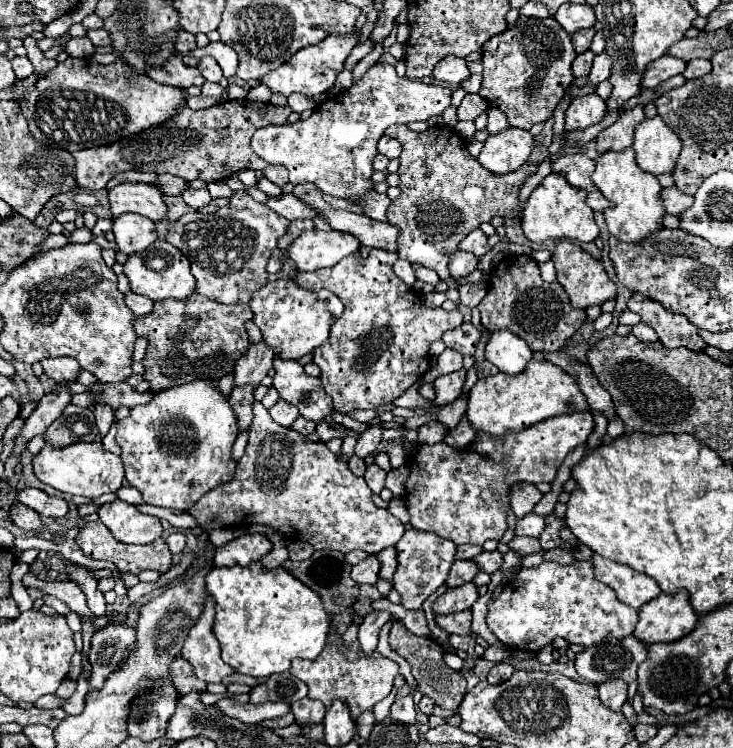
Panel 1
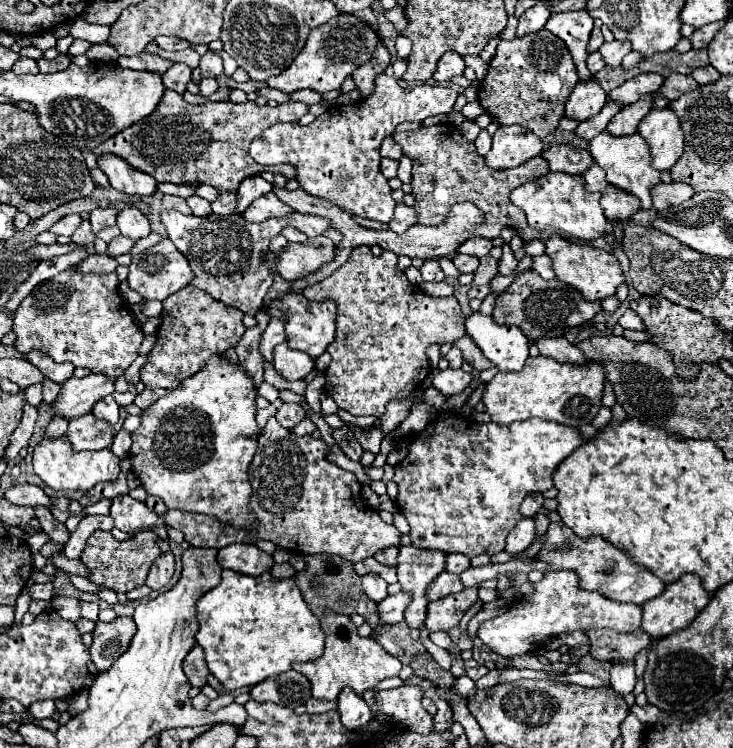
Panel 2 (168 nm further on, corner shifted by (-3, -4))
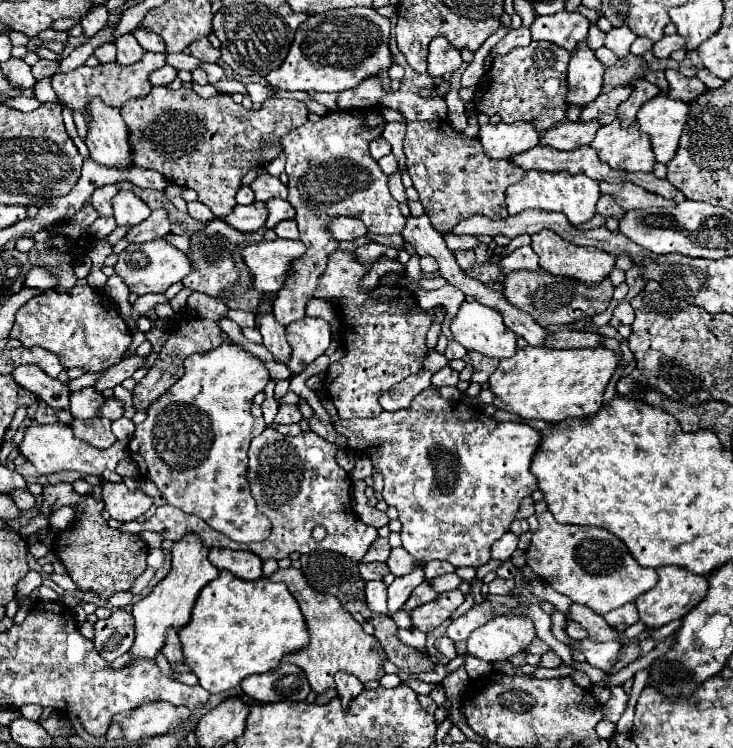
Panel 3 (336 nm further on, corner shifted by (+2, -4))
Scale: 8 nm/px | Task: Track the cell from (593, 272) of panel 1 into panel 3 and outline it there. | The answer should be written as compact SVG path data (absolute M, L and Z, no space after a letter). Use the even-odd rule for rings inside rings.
M544 229L540 233L534 233L532 235L532 249L538 253L540 257L540 267L552 275L564 275L564 277L574 277L578 279L580 283L584 283L586 287L596 287L600 285L610 273L612 269L616 267L614 261L616 257L608 255L606 251L598 251L594 247L580 247L580 245L574 245L566 239L562 239L558 233L550 231L550 229Z

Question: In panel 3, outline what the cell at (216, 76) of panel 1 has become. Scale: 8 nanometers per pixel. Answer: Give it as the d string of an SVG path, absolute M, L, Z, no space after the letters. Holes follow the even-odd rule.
M198 39L196 43L192 43L192 45L190 45L190 53L192 53L198 61L202 61L202 63L218 63L218 59L220 59L220 51L214 49L214 47L208 43L208 39Z

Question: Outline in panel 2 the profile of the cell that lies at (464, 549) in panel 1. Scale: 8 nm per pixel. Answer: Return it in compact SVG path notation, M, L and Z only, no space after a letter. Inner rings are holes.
M451 553L451 555L447 555L445 571L459 575L459 573L463 573L465 569L469 569L469 559L467 559L467 555L461 555L461 553Z

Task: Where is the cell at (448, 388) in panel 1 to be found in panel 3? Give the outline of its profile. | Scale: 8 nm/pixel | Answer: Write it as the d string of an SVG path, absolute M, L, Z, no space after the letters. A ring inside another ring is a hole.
M448 365L432 375L432 385L434 387L446 387L446 385L458 385L458 371L450 369Z

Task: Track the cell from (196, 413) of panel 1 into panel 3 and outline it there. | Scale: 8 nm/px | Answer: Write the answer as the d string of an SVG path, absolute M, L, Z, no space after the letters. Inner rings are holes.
M224 341L212 351L190 355L184 365L182 379L146 409L148 417L144 423L136 425L134 437L128 443L128 453L136 461L140 475L160 489L168 505L204 519L212 529L224 533L232 541L262 541L270 535L272 525L268 517L256 509L250 495L250 483L246 479L246 467L250 441L266 429L266 423L250 413L252 399L266 387L270 375L258 357L230 341Z

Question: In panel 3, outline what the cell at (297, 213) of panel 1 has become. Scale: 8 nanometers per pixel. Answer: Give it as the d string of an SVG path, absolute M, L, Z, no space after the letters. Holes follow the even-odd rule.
M254 201L246 207L242 205L236 205L234 211L226 217L222 217L224 221L228 221L232 227L238 227L238 231L244 231L244 233L252 233L252 231L258 231L266 219L268 219L268 207L264 201Z

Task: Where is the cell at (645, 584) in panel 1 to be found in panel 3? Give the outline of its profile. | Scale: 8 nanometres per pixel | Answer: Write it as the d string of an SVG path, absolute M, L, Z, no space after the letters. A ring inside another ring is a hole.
M550 511L540 513L538 521L540 529L532 533L532 543L526 551L526 565L574 603L586 605L598 615L604 615L624 603L634 601L638 595L650 591L658 583L656 571L650 567L640 567L626 545L606 529L560 525Z

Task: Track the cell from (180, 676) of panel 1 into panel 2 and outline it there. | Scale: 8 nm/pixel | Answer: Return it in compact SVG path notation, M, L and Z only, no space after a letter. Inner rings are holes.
M195 645L187 657L183 659L183 671L189 679L189 683L197 689L201 689L205 683L207 683L207 675L209 675L209 669L207 669L207 663L203 659L203 651L199 645Z

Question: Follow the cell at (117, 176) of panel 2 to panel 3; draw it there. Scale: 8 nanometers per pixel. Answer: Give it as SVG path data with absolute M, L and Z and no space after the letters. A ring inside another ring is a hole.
M94 99L88 105L88 111L92 117L86 137L90 157L104 167L128 171L132 167L132 157L120 111L100 103L100 99Z

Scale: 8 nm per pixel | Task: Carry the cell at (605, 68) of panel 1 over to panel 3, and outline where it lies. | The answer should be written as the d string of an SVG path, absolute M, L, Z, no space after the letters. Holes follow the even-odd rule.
M628 27L610 29L606 35L606 41L604 41L604 47L614 51L618 57L624 57L624 55L628 55L628 49L634 39L636 39L636 35Z

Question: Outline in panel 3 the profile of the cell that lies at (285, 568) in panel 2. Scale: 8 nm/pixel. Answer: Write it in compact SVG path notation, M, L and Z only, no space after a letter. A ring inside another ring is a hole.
M288 567L288 569L276 569L270 575L272 581L284 581L288 585L288 591L294 595L294 599L298 601L306 625L308 625L308 633L310 633L310 645L304 651L296 651L292 655L284 655L284 663L292 663L296 667L300 667L306 677L308 683L312 687L314 693L322 695L328 689L334 689L334 675L338 671L346 671L356 675L362 683L370 681L370 679L380 679L384 675L384 661L386 655L380 647L380 643L362 631L362 625L340 607L340 601L332 595L320 595L316 591L312 591L302 575L300 569Z

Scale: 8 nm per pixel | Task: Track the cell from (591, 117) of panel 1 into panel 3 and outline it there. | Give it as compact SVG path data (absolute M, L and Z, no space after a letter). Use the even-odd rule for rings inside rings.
M584 43L576 55L572 55L568 65L568 105L586 107L592 103L602 91L602 73L604 65L594 59L594 51L590 51Z

